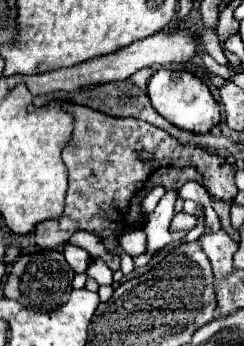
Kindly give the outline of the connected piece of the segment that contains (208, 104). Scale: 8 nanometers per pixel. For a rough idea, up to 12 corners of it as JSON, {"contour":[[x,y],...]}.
{"contour":[[158,70],[148,98],[174,126],[206,134],[220,122],[208,86]]}

